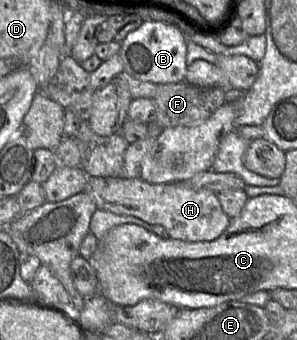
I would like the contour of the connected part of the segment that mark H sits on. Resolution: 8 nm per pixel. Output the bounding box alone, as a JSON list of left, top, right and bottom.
[84,177,231,242]

